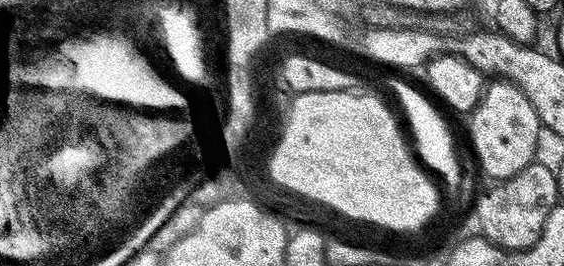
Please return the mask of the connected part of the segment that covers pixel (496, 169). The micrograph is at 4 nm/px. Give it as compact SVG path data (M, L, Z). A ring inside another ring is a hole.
M506 81L488 82L483 88L483 96L479 98L478 105L469 113L469 119L471 119L471 147L475 150L475 159L479 162L480 169L491 178L491 181L513 177L521 173L525 165L536 162L535 150L539 147L541 124L533 105L517 85Z

